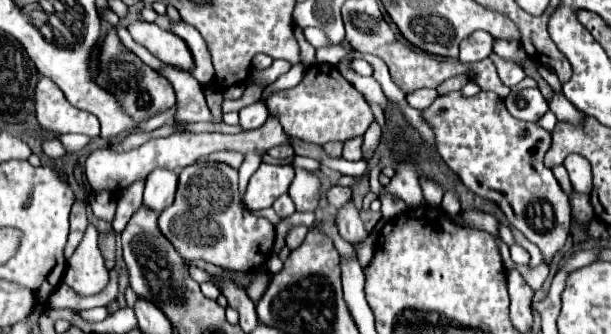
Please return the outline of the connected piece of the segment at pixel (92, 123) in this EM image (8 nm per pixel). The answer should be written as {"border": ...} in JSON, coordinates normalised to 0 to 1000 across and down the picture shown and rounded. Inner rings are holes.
{"border":[[[65,234],[59,251],[59,359],[69,383],[95,401],[141,401],[157,413],[164,401],[164,365],[157,347],[121,323],[101,269],[79,234]]]}

